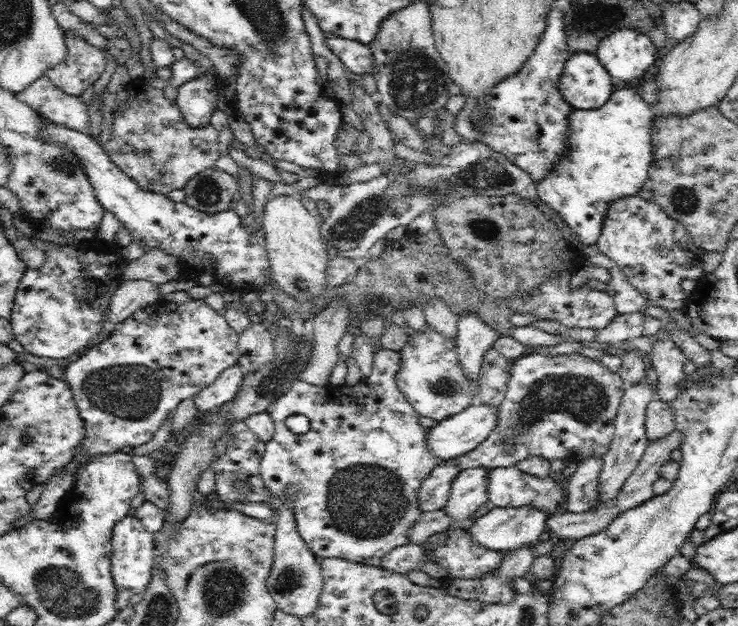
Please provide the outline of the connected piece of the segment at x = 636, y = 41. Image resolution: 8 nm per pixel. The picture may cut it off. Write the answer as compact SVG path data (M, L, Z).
M630 26L608 34L594 53L605 72L620 81L633 80L653 70L660 54L646 32Z

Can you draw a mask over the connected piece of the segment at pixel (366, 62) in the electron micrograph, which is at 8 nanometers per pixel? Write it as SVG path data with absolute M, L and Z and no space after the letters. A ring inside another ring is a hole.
M324 32L324 42L344 63L348 73L364 75L370 73L372 68L372 55L369 54L368 45L362 44L357 40L348 40L343 36L338 36L333 32Z

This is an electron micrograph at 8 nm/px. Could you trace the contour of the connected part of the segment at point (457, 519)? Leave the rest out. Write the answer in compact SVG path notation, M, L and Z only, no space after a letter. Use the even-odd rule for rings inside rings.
M475 468L459 471L459 474L449 485L449 492L444 498L440 511L444 511L445 518L453 524L460 524L465 518L487 500L485 496L486 469Z

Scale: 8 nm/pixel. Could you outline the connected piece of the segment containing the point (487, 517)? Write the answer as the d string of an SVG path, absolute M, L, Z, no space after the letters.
M540 504L494 506L484 513L484 516L477 517L477 521L469 531L476 540L480 541L480 544L487 545L488 548L494 548L496 551L506 551L543 538L544 534L547 534L550 516L552 516L552 513Z

